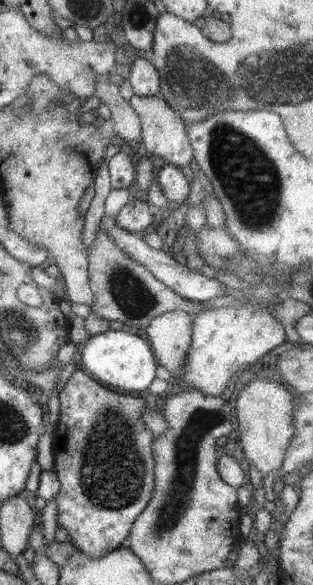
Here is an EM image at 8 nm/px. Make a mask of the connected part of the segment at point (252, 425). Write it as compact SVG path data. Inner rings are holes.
M262 377L250 381L236 395L233 419L247 463L256 467L263 477L280 468L294 432L294 399L287 387Z

